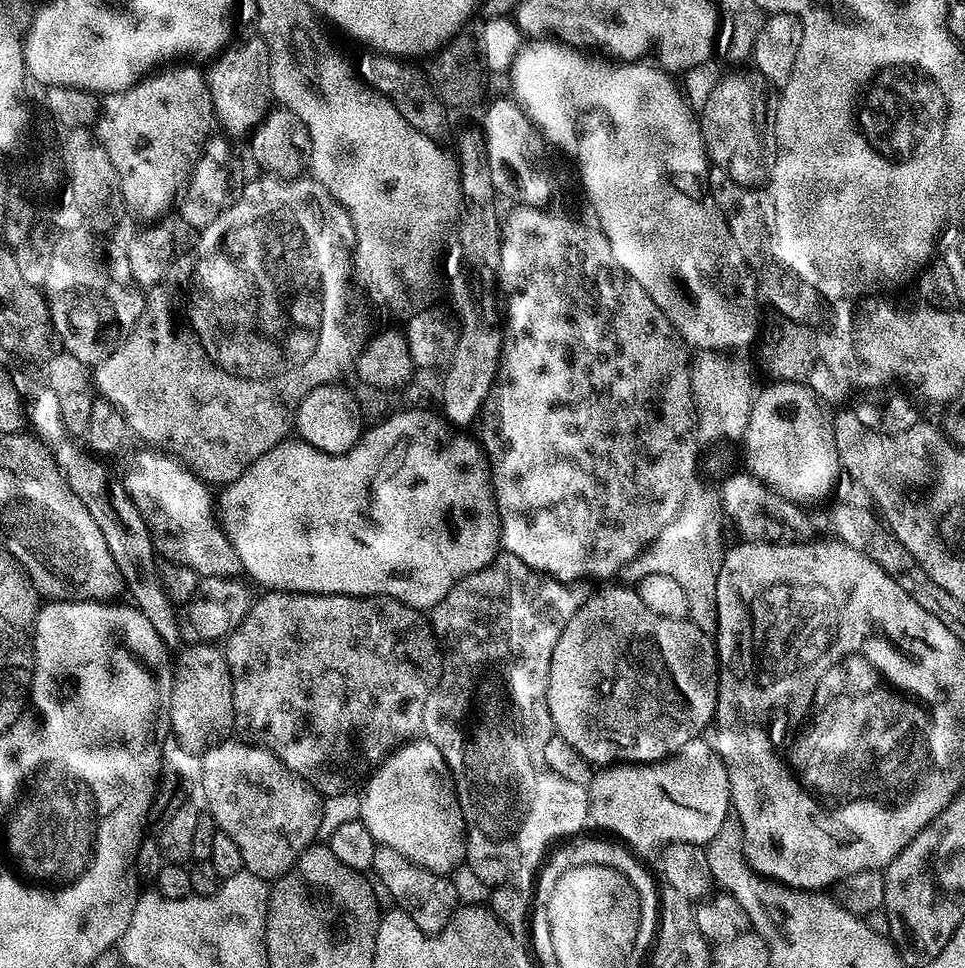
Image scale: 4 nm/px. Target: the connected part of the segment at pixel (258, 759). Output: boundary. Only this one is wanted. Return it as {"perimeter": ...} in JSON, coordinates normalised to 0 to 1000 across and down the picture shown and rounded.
{"perimeter":[[[236,762],[224,770],[210,782],[211,799],[207,802],[207,814],[211,817],[215,842],[226,856],[227,863],[242,870],[247,876],[252,900],[275,911],[285,911],[295,905],[309,890],[313,881],[324,875],[332,858],[334,842],[330,823],[319,811],[294,796],[293,789],[274,773],[260,771],[245,762]]]}

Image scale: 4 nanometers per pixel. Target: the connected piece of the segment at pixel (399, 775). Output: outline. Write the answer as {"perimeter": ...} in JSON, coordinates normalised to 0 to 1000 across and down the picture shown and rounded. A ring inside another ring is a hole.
{"perimeter":[[[424,767],[419,772],[411,773],[380,803],[376,814],[377,819],[372,819],[371,822],[373,827],[371,847],[391,874],[408,878],[408,882],[423,888],[428,896],[452,907],[459,901],[472,902],[473,898],[482,892],[479,837],[473,826],[460,784],[454,779],[450,770],[442,767]]]}

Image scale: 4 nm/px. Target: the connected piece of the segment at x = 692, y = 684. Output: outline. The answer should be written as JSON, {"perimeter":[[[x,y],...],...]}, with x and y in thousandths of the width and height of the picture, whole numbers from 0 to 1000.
{"perimeter":[[[653,611],[638,612],[635,616],[618,616],[615,620],[606,619],[600,630],[587,643],[587,651],[582,651],[582,659],[578,659],[578,667],[574,667],[574,680],[570,680],[570,696],[566,705],[566,729],[572,743],[575,759],[580,760],[602,781],[613,789],[622,791],[676,791],[681,787],[691,786],[703,777],[708,777],[730,755],[735,755],[742,738],[743,708],[740,698],[734,695],[732,687],[725,683],[725,678],[709,662],[705,653],[699,653],[695,644],[681,640],[666,631]]]}

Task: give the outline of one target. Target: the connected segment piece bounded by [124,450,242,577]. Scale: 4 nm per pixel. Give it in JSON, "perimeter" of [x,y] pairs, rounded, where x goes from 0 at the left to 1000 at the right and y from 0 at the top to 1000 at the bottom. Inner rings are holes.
{"perimeter":[[[145,465],[137,471],[133,485],[128,488],[128,508],[137,515],[139,524],[145,528],[147,536],[153,540],[162,562],[168,569],[183,576],[183,582],[202,590],[204,594],[211,595],[249,595],[251,588],[249,579],[235,557],[226,549],[225,526],[222,524],[222,512],[219,512],[217,501],[204,495],[193,483],[185,481],[177,472],[165,469],[160,465]]]}

